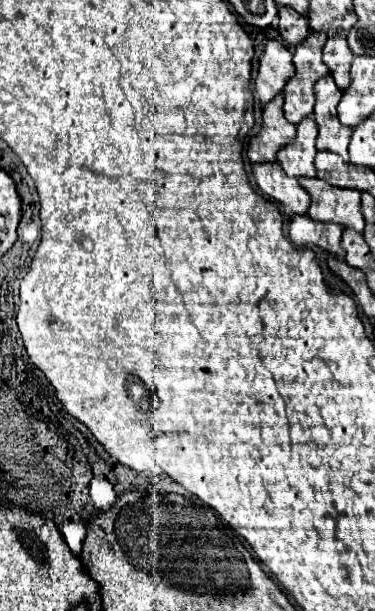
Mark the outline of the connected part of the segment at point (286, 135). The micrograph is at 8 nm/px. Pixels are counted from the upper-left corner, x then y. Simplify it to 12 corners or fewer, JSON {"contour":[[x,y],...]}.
{"contour":[[282,94],[262,108],[262,128],[248,142],[252,162],[274,162],[294,138]]}

